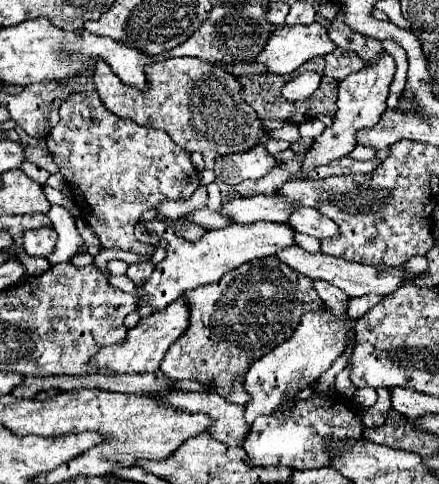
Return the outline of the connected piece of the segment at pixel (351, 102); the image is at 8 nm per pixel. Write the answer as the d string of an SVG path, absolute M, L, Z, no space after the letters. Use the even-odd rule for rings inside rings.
M381 54L379 60L375 62L375 66L367 64L363 70L347 76L339 84L339 100L337 100L339 110L335 112L333 124L321 136L315 138L309 152L305 154L303 166L301 166L303 178L307 176L307 172L311 172L311 168L329 164L331 160L343 158L349 152L353 152L353 148L357 146L355 134L359 130L373 128L381 120L381 114L387 110L387 98L389 98L389 86L393 82L393 74L395 74L395 60L389 54Z

